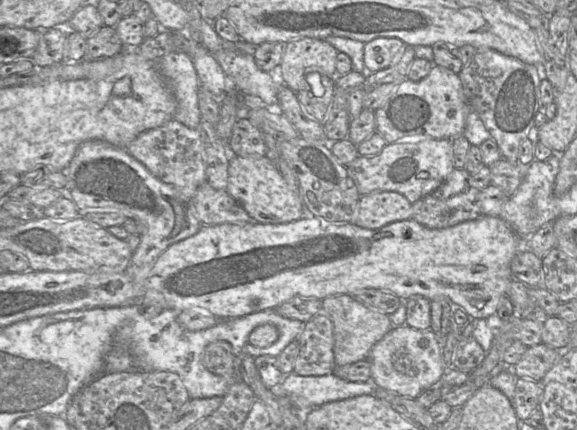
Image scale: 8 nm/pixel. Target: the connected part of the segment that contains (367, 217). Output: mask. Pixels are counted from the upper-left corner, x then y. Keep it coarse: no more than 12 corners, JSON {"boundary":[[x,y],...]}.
{"boundary":[[404,195],[361,196],[353,223],[379,229],[411,217]]}

